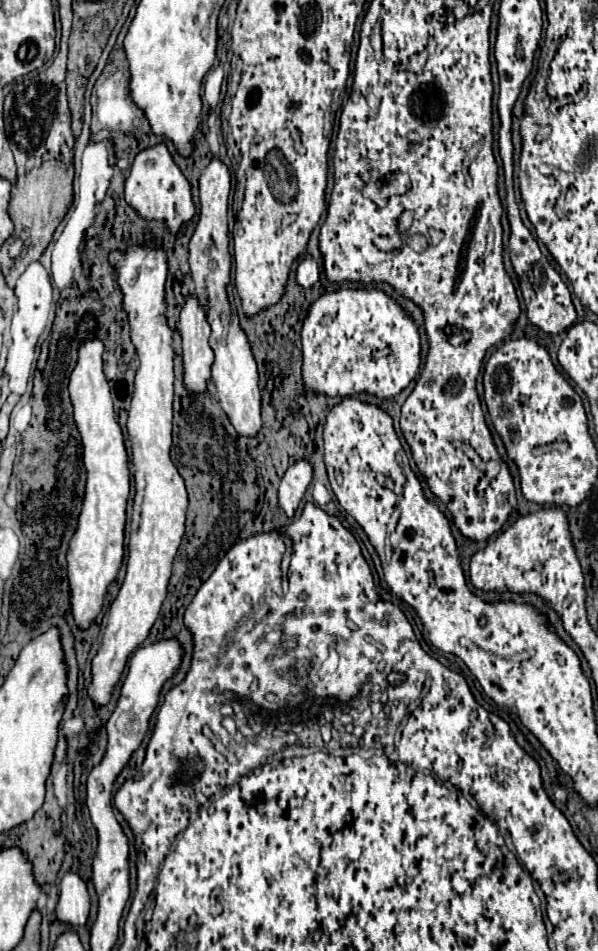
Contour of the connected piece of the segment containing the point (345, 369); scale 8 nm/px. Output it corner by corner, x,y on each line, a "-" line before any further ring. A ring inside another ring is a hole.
338,289
316,299
302,327
302,395
316,393
328,397
352,397
360,393
378,399
398,395
416,377
420,367
420,335
392,297
378,289

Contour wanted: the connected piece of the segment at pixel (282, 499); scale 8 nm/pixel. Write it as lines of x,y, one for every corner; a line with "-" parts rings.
304,459
298,461
296,465
292,465
284,473
284,477
280,481
280,489
278,489
278,503
288,519
294,517
294,513
300,505
300,499
304,497
310,481
312,481
312,465

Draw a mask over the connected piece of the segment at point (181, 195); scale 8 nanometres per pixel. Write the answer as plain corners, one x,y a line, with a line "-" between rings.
166,143
142,149
136,155
130,175
126,177
126,201
140,213
140,217
166,221
172,233
180,233
184,223
190,221
196,211
190,195
190,183
174,163
172,155
166,149

